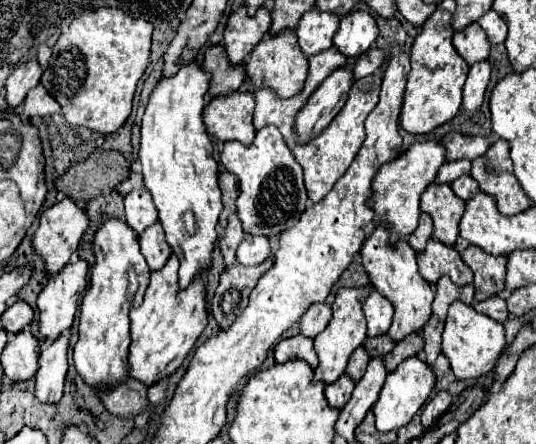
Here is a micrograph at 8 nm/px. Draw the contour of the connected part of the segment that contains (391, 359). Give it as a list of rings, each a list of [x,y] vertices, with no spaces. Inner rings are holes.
[[[420,331],[408,335],[408,337],[402,339],[400,343],[396,343],[396,347],[394,347],[388,355],[384,355],[386,369],[388,369],[388,371],[394,371],[394,367],[396,367],[400,361],[404,361],[404,359],[410,357],[410,355],[416,355],[418,351],[422,351],[422,347],[424,347],[424,337],[422,337]]]

